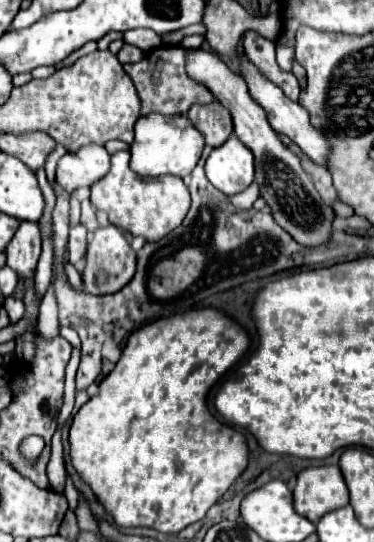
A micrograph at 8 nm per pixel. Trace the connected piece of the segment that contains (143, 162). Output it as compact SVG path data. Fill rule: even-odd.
M148 114L140 116L136 122L136 138L134 144L130 146L130 168L140 174L140 176L164 176L164 174L174 174L174 176L188 176L196 162L202 156L204 150L204 136L200 130L188 122L188 116L162 116L162 114Z

